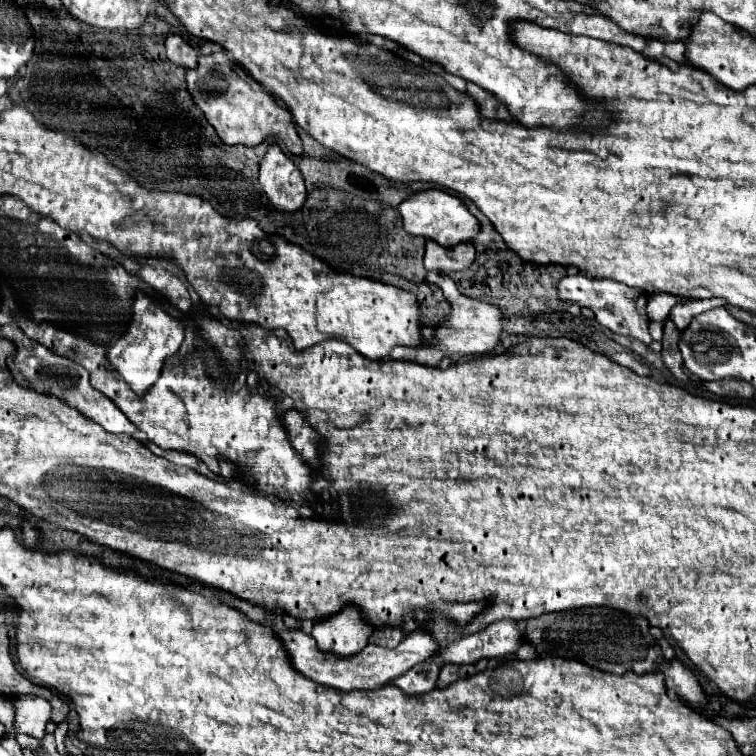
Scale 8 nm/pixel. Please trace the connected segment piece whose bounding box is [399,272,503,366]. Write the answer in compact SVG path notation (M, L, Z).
M429 272L427 282L437 284L443 290L443 294L447 294L447 300L451 304L451 314L449 314L449 318L439 322L439 326L433 332L431 342L425 342L419 348L399 348L401 360L411 360L411 362L427 364L427 366L439 366L441 360L447 358L447 356L453 356L453 354L461 354L461 356L463 354L483 354L483 352L489 352L497 346L501 326L503 326L499 308L495 308L491 304L485 304L485 302L479 302L479 300L471 300L471 298L459 294L455 282L447 274Z

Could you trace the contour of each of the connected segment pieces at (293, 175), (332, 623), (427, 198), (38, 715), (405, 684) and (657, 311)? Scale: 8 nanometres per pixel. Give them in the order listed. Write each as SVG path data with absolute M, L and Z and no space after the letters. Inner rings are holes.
M269 144L261 160L259 182L267 198L281 212L295 212L305 202L305 182L299 168L283 154L279 144Z
M345 608L339 614L317 622L311 634L323 652L353 656L367 646L371 632L373 628L363 622L361 614L355 608Z
M429 188L411 194L399 204L399 214L403 220L403 228L413 236L423 236L429 240L435 240L437 244L443 244L445 248L451 248L459 242L469 242L479 234L479 222L475 216L465 208L465 204L443 190Z
M25 694L25 696L17 696L13 700L13 706L15 706L15 732L43 738L45 726L51 716L49 702L39 696Z
M433 660L417 664L415 668L411 668L411 672L407 672L407 676L401 676L399 680L393 680L393 684L397 688L401 688L405 694L425 694L431 692L437 686L437 678L439 678L439 670L441 666L435 664Z
M651 292L649 304L647 304L647 316L649 320L665 320L671 312L671 306L685 302L681 296L673 296L669 292Z

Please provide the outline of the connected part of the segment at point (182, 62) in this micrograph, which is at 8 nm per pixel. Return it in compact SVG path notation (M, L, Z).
M169 34L165 40L165 48L169 62L183 68L197 68L197 50L191 44L187 44L179 34Z

